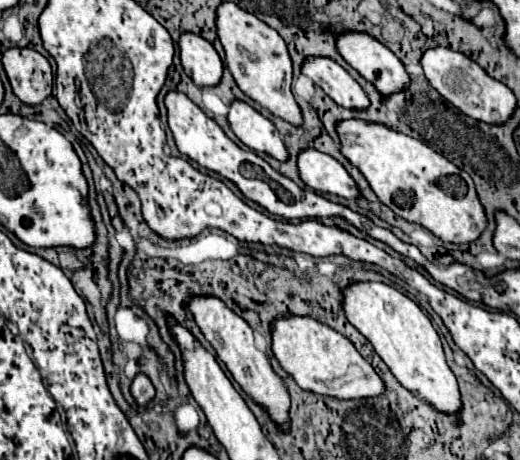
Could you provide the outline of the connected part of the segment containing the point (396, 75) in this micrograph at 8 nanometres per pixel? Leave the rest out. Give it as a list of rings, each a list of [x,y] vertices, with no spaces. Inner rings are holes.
[[[366,33],[342,35],[338,39],[338,51],[346,59],[346,63],[350,63],[368,83],[372,83],[376,87],[376,91],[380,95],[390,97],[394,93],[406,91],[410,87],[410,75],[406,73],[406,67],[402,65],[402,61],[386,45],[382,45],[380,41],[376,41],[370,35],[366,35]]]

